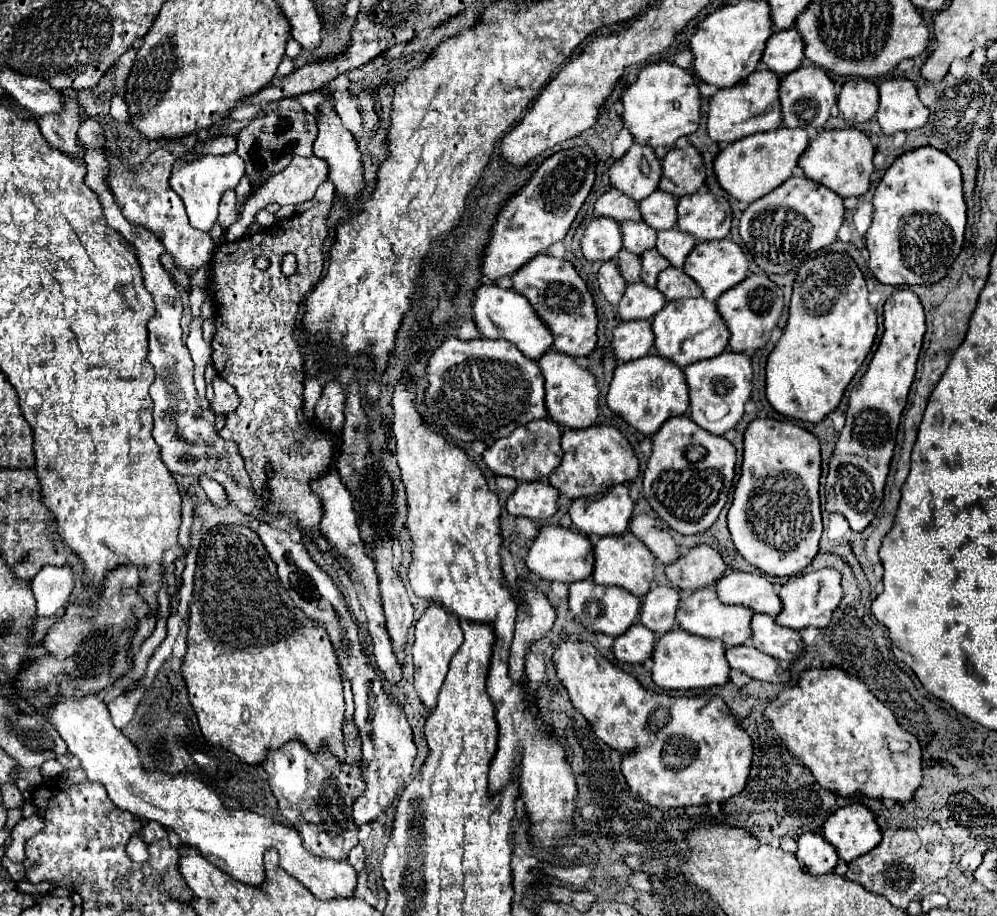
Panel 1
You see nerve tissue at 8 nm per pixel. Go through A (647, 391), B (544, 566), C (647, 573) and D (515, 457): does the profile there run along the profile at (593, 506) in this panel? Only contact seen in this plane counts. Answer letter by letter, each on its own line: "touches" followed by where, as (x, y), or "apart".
A: apart
B: touches (580, 532)
C: touches (614, 534)
D: apart

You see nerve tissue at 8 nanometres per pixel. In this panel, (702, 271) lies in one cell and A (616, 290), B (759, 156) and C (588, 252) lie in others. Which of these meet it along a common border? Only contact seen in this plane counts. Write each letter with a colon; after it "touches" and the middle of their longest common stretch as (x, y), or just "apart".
A: apart
B: apart
C: apart

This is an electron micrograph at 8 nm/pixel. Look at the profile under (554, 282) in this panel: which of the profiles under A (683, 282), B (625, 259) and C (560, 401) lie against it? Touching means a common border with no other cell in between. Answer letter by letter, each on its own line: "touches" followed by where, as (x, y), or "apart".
A: apart
B: apart
C: touches (562, 352)

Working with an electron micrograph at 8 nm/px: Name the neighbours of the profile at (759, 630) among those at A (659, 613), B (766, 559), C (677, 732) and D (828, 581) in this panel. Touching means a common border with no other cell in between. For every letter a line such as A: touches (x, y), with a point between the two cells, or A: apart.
A: apart
B: apart
C: apart
D: touches (784, 626)

